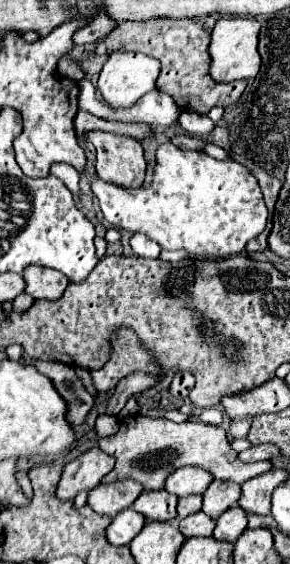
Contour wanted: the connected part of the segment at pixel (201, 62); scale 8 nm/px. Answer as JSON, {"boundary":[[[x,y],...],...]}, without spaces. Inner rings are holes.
{"boundary":[[[172,19],[172,21],[124,21],[120,23],[104,41],[98,43],[96,47],[96,53],[104,53],[104,47],[106,47],[106,53],[114,53],[114,51],[138,51],[138,53],[144,53],[144,55],[150,55],[154,59],[158,59],[162,63],[162,69],[160,69],[160,79],[158,79],[158,89],[168,93],[176,105],[186,111],[196,111],[196,113],[208,113],[212,107],[220,105],[220,107],[228,107],[228,105],[234,105],[244,87],[246,87],[246,81],[232,81],[232,83],[216,83],[210,73],[208,73],[208,61],[210,61],[210,55],[208,55],[208,45],[210,45],[210,33],[204,31],[202,23],[200,21],[194,21],[194,19]]]}

